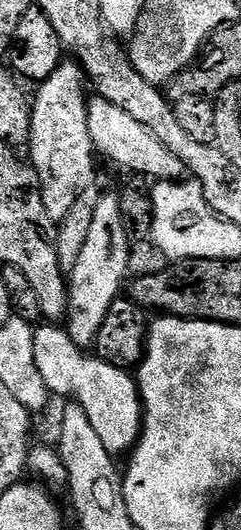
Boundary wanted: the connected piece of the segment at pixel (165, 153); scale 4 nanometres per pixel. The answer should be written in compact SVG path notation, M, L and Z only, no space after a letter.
M95 97L88 102L87 112L91 144L102 158L104 155L112 159L117 166L135 175L148 175L151 181L179 181L184 178L185 168L180 158L165 145L161 145L161 141L157 141L157 137L153 137L153 133L149 133L141 121L129 117L125 109L117 109L117 105Z

